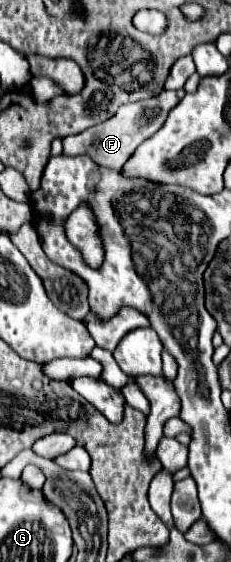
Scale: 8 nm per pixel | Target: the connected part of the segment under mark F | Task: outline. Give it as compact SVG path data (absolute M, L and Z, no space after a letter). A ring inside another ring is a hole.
M164 89L160 95L154 95L150 99L122 105L118 109L118 113L114 117L110 117L108 121L94 125L78 135L66 137L64 139L64 153L68 153L68 155L84 155L86 153L86 155L92 155L92 159L96 159L96 163L100 163L104 167L122 167L132 157L136 147L142 141L146 141L148 137L152 137L164 125L168 111L172 107L176 107L184 95L186 95L184 89L176 89L176 91Z

